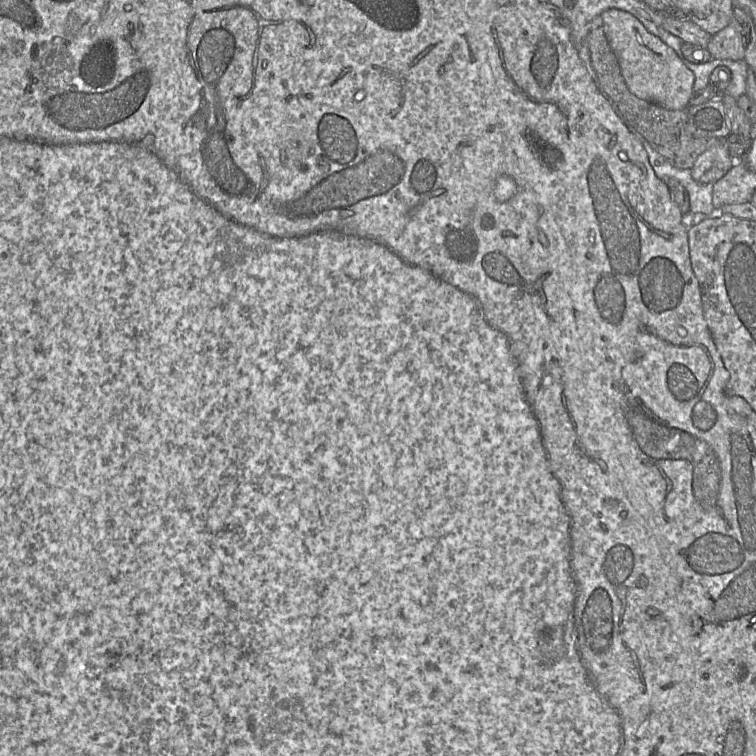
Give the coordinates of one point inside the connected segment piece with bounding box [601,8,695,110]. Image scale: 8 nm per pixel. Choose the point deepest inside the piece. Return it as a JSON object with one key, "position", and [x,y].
{"position":[652,70]}

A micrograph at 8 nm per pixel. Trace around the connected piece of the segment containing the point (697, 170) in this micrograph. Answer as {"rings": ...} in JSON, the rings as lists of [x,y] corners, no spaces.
{"rings":[[[719,140],[698,156],[692,169],[693,179],[699,183],[715,183],[734,165],[725,140]]]}

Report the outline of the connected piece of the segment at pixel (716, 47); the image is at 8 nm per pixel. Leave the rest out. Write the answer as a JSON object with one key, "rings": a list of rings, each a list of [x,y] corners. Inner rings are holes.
{"rings":[[[734,17],[725,28],[711,37],[705,48],[712,59],[744,59],[743,28],[739,21]]]}

